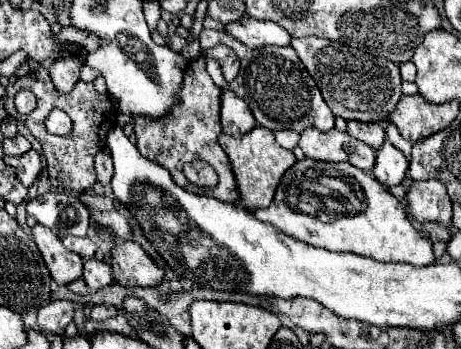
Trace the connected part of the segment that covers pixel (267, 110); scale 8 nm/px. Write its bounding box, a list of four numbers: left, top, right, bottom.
[200,29,334,133]

